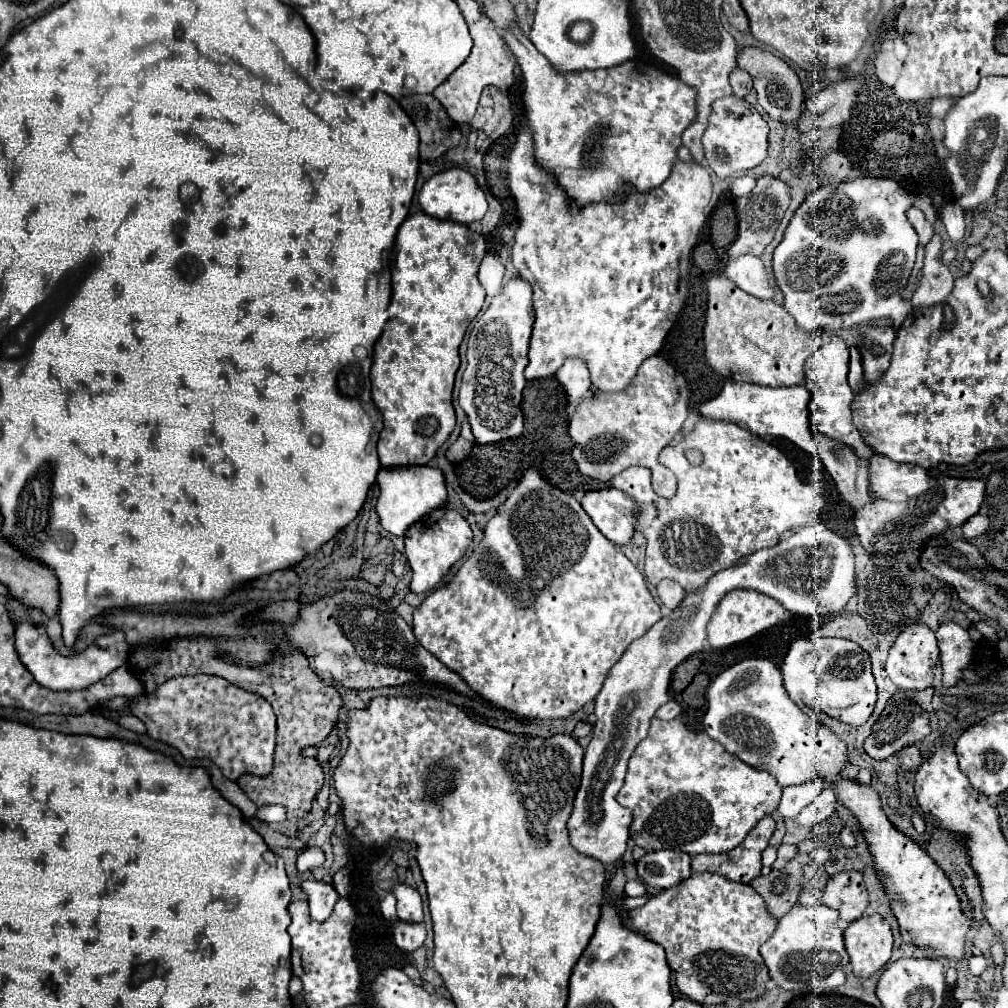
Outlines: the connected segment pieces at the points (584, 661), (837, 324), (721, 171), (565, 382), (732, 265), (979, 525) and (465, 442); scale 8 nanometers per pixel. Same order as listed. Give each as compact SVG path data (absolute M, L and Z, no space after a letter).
M529 469L517 487L511 491L509 499L499 507L497 515L487 523L483 529L485 537L481 543L473 549L473 553L465 559L459 573L451 579L449 585L435 589L413 613L413 633L417 641L433 653L445 667L455 671L483 701L487 701L493 707L511 711L525 719L559 719L569 717L575 711L579 711L585 703L593 701L597 693L603 687L603 681L607 679L613 663L621 659L625 649L641 635L645 635L659 619L661 611L655 603L653 595L647 589L647 583L643 575L637 571L633 561L611 541L605 539L605 535L593 525L591 517L583 511L581 503L575 501L569 493L555 489L549 485L537 469Z
M883 177L821 185L805 197L773 253L773 275L783 293L783 307L799 329L841 331L879 317L905 321L911 303L901 299L901 291L917 251L917 233L905 217L909 207L913 195Z
M729 95L717 99L711 105L711 117L709 117L709 127L703 135L703 147L705 147L705 159L709 167L715 171L715 175L721 179L731 177L757 167L767 157L769 125L751 103L747 103L745 99L737 99L735 95Z
M579 359L565 361L565 365L557 371L557 381L561 383L561 387L567 395L567 405L579 403L581 397L591 389L589 371L587 371L585 363Z
M741 255L739 259L729 259L723 273L743 291L755 295L759 299L771 299L773 289L769 285L765 267L759 257Z
M977 513L977 515L973 515L971 519L967 519L967 523L965 523L961 529L963 529L963 537L965 537L965 539L971 539L971 537L981 535L987 527L989 527L987 517L983 517L983 515Z
M463 421L459 439L447 449L445 455L447 455L447 459L449 459L451 463L459 463L459 461L463 461L463 459L471 453L473 445L475 445L475 437L473 437L473 433L471 433L471 425L469 425L467 421Z

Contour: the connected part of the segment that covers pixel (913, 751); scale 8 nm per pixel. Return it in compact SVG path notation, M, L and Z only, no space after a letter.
M909 745L909 747L901 749L897 753L897 757L899 757L899 763L901 763L903 771L917 771L921 767L921 763L923 763L921 751L915 745Z

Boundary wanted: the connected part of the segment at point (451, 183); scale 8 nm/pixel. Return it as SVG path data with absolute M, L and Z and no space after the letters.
M459 167L447 169L443 173L433 175L421 189L419 193L419 205L421 209L437 219L449 219L449 221L457 221L463 225L469 225L473 221L481 221L483 215L487 213L487 199L483 189L477 185L475 177Z

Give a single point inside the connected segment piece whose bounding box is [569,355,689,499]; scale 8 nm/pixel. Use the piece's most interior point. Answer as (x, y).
(612, 431)

